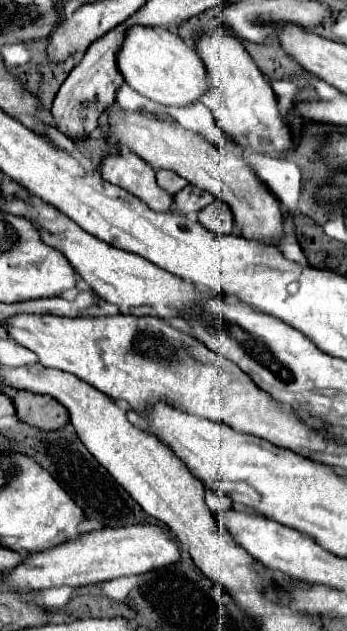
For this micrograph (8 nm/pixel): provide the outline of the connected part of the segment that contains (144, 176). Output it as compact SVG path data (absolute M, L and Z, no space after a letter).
M134 153L128 155L102 157L98 171L104 177L104 181L112 181L112 185L126 189L154 211L170 211L172 195L164 193L164 189L156 185L154 169L150 169Z

